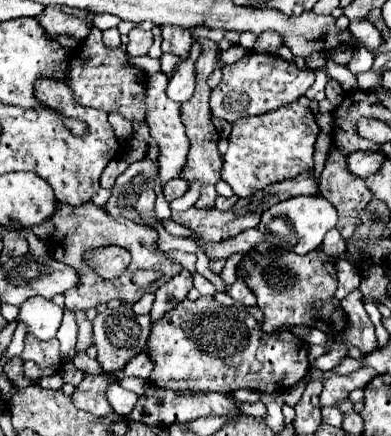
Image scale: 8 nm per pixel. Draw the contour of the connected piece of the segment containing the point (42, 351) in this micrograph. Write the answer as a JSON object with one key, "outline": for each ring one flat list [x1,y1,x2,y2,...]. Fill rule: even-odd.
{"outline":[[26,334,26,348,20,354,22,360,32,360,38,364,38,368,48,368,48,366,58,366,62,362,60,358,60,344,56,338,52,340,38,340,32,334]]}

